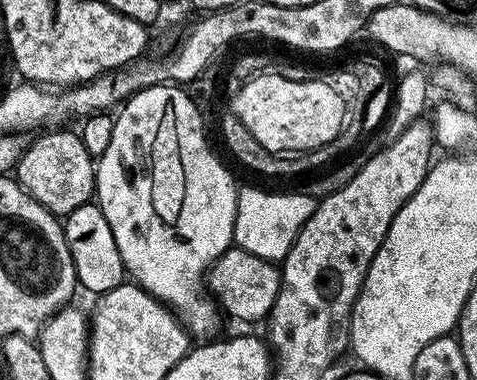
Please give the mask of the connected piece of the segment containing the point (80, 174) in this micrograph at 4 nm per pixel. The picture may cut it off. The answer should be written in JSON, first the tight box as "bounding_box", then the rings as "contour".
{"bounding_box":[16,132,96,219],"contour":[[[77,132],[46,133],[27,144],[24,155],[18,161],[16,180],[28,195],[32,195],[32,199],[36,199],[36,203],[43,205],[55,217],[65,219],[72,211],[76,211],[76,207],[91,204],[96,193],[96,161]]]}

